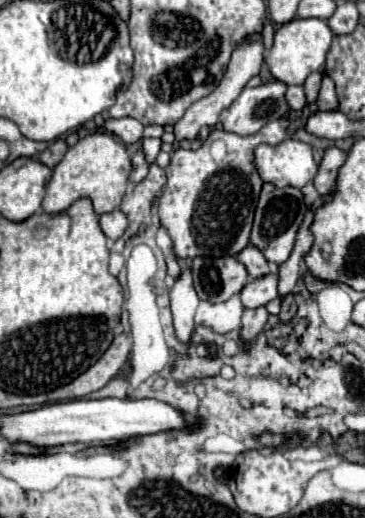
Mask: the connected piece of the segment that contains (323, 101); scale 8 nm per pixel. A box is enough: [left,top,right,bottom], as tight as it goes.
[317,75,337,111]

